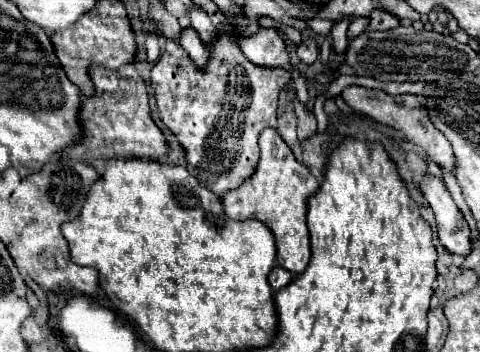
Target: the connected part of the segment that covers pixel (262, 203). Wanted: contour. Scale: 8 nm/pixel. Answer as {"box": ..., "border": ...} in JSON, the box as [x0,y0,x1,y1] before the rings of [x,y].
{"box":[222,128,320,274],"border":[[[264,128],[260,138],[260,160],[256,172],[236,190],[228,190],[222,196],[222,206],[228,218],[248,220],[256,218],[264,222],[276,240],[276,262],[292,274],[302,274],[310,262],[310,236],[306,228],[308,198],[320,188],[314,174],[300,162],[296,162],[292,150],[282,140],[278,130]]]}

